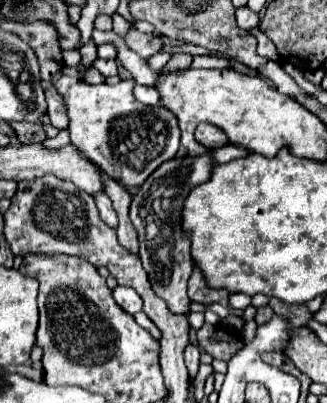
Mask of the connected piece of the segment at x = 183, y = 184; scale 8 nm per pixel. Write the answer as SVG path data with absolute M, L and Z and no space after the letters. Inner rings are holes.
M210 154L192 158L174 158L164 162L142 186L140 192L132 198L130 204L130 220L134 228L138 230L140 240L140 260L148 274L148 280L152 284L152 290L166 300L168 310L172 314L188 314L190 312L190 300L186 294L186 282L194 270L192 258L190 258L190 246L188 236L184 236L184 230L180 228L180 216L182 216L182 204L196 184L202 184L210 178L212 172L212 158ZM166 174L170 174L170 184L166 182Z

